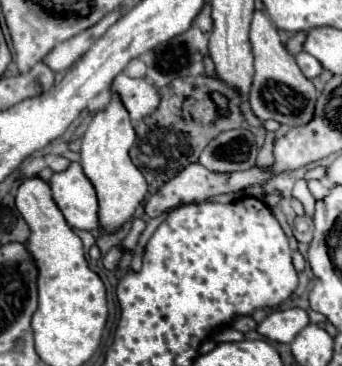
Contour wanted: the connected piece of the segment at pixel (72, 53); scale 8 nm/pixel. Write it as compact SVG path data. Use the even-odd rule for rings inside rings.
M90 30L54 46L46 56L44 56L44 62L46 66L50 66L52 72L62 72L62 70L68 70L92 44L92 36L90 36Z

